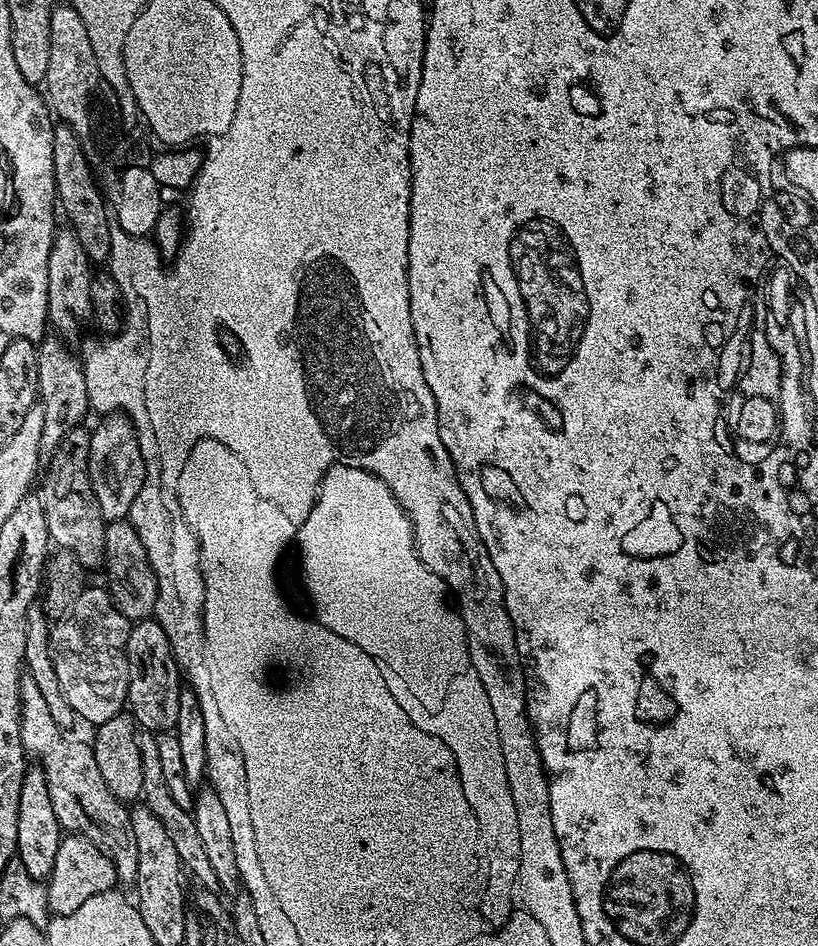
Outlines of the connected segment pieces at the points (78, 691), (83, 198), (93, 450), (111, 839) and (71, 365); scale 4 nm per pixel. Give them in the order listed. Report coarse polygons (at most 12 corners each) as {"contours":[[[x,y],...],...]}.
{"contours":[[[85,587],[51,625],[54,674],[77,717],[125,711],[130,622]],[[52,130],[56,198],[92,262],[113,225],[78,134]],[[124,414],[91,429],[88,473],[105,521],[123,520],[150,475]],[[20,681],[25,753],[37,756],[65,833],[135,881],[129,809],[106,786],[91,743],[54,722]],[[56,334],[34,357],[41,457],[90,412],[83,365]]]}

